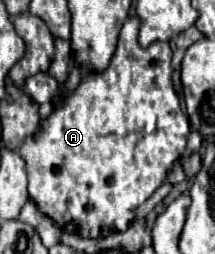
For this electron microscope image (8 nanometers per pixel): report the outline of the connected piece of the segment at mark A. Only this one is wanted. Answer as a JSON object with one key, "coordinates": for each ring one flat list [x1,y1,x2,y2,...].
{"coordinates":[[127,18,109,66,101,72,85,70,75,92,61,106,55,106,51,116,41,120,35,134,19,148,27,164,29,200,69,234,105,238,113,232,125,232,135,218,137,206,163,184,171,164,185,152,191,126,173,88,171,48,167,42,141,48,137,32,139,18]]}

